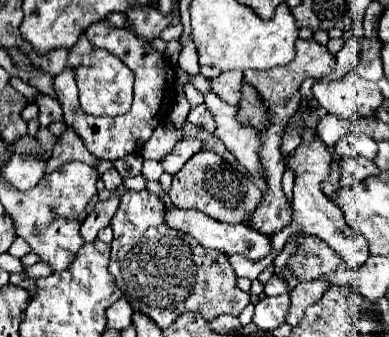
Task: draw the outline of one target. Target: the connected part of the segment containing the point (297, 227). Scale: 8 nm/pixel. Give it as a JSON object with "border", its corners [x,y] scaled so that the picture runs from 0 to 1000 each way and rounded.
{"border":[[[807,398],[802,421],[781,421],[781,433],[766,433],[761,445],[751,445],[751,457],[725,457],[725,481],[761,522],[756,528],[756,588],[751,588],[751,662],[720,682],[720,694],[694,700],[707,742],[702,751],[715,757],[748,697],[781,688],[833,712],[864,754],[874,754],[884,789],[895,789],[905,801],[920,801],[951,760],[946,718],[936,706],[889,706],[895,671],[889,671],[889,659],[879,647],[879,623],[828,564],[833,534],[848,522],[848,487],[853,487],[848,439]]]}

